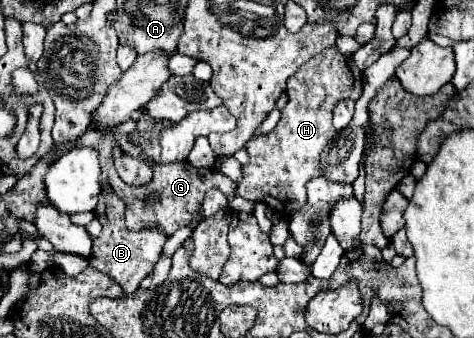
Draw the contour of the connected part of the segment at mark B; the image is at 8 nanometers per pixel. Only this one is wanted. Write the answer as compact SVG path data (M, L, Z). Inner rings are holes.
M118 199L108 201L106 221L102 223L100 237L94 239L92 255L90 255L88 261L94 269L114 277L122 285L126 295L130 295L140 287L140 281L152 271L152 267L156 265L156 259L160 259L162 247L164 247L168 237L158 229L142 229L142 231L136 231L136 233L128 233L126 225L124 225L124 207L126 205Z

